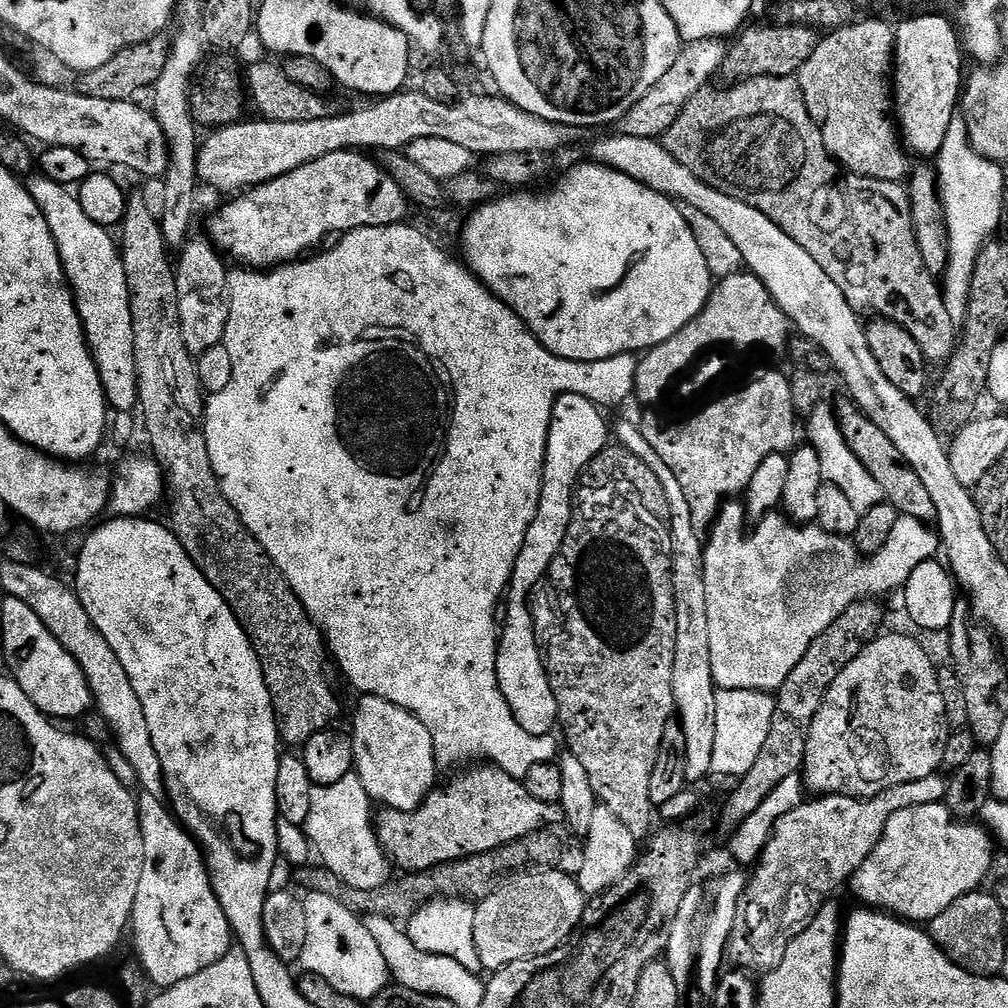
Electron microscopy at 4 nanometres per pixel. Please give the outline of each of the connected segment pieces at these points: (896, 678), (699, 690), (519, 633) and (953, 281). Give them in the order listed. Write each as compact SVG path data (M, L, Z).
M881 634L864 647L862 654L834 678L818 714L814 714L814 722L810 726L810 738L806 742L806 758L802 769L804 787L816 796L853 796L859 800L869 800L894 786L902 786L906 782L918 782L918 778L935 776L942 768L942 754L946 750L946 742L950 735L946 718L946 702L942 702L942 690L938 686L938 668L932 665L928 652L912 636L887 636Z
M628 420L614 424L614 440L619 447L642 458L646 466L654 472L654 478L662 484L662 503L668 507L666 523L672 534L672 585L676 595L676 653L674 654L674 674L672 689L676 703L675 715L686 736L686 774L685 781L700 780L710 773L710 757L714 755L714 733L718 726L716 717L717 686L710 670L710 625L706 619L706 582L704 581L704 544L701 533L694 526L690 514L690 502L686 502L686 490L674 478L670 466L658 458L654 446L646 442L643 431Z
M568 392L554 402L540 479L538 514L534 514L534 522L530 522L530 530L526 530L522 550L518 550L518 562L514 562L506 603L502 608L502 627L496 646L499 691L504 695L505 705L512 711L520 730L537 738L547 737L547 732L557 727L560 711L551 690L541 645L536 638L535 617L530 601L541 587L540 579L543 581L547 577L554 558L566 542L581 474L603 448L609 447L610 424L604 421L603 415L605 413L600 405L582 394Z
M960 118L953 120L948 128L946 142L942 142L942 150L934 157L934 167L940 185L940 201L944 207L948 231L948 269L942 277L942 291L946 310L950 310L950 318L960 326L963 325L964 315L968 312L968 295L980 252L984 245L999 233L996 231L999 230L1000 219L1004 216L1004 172L997 161L988 160L974 150L974 146L968 140L968 128Z

